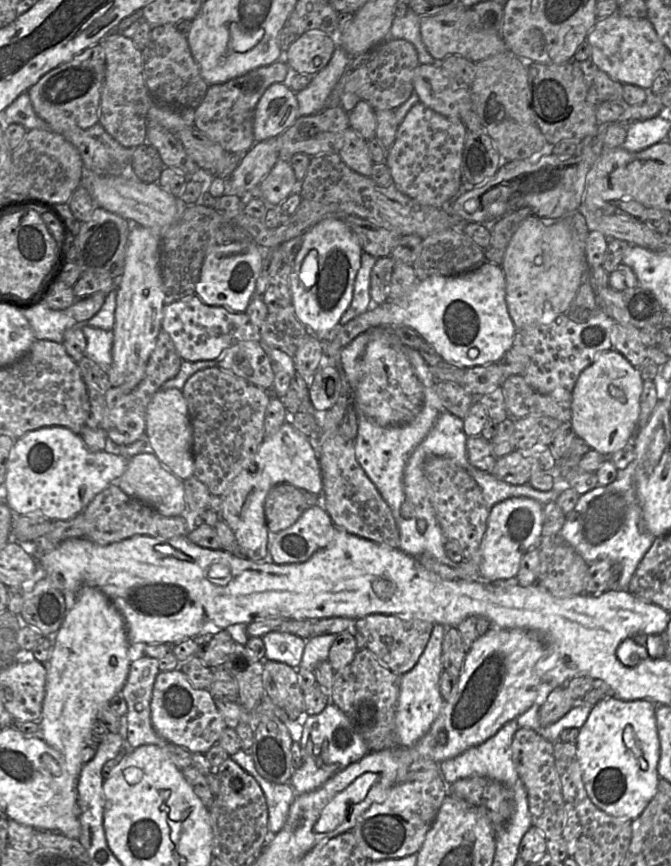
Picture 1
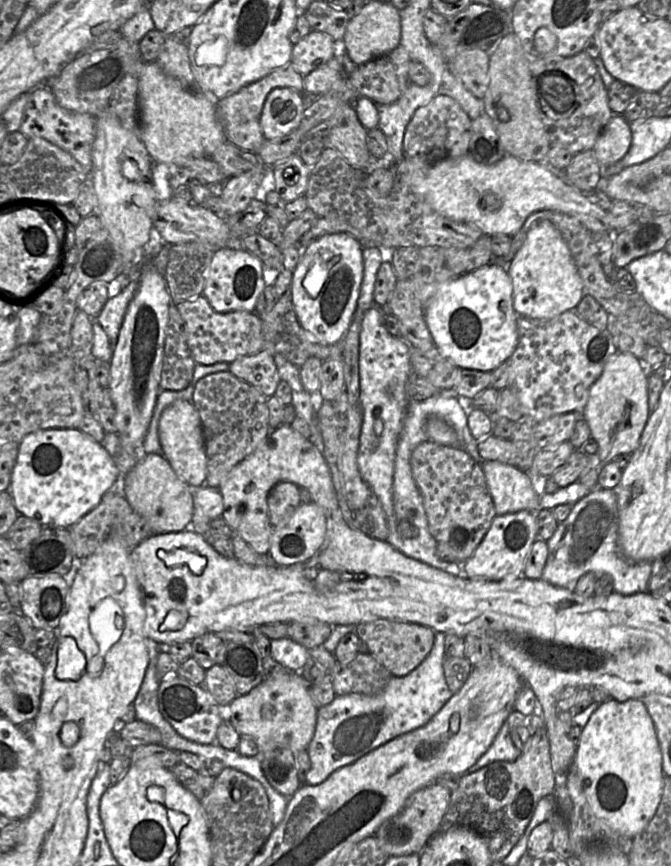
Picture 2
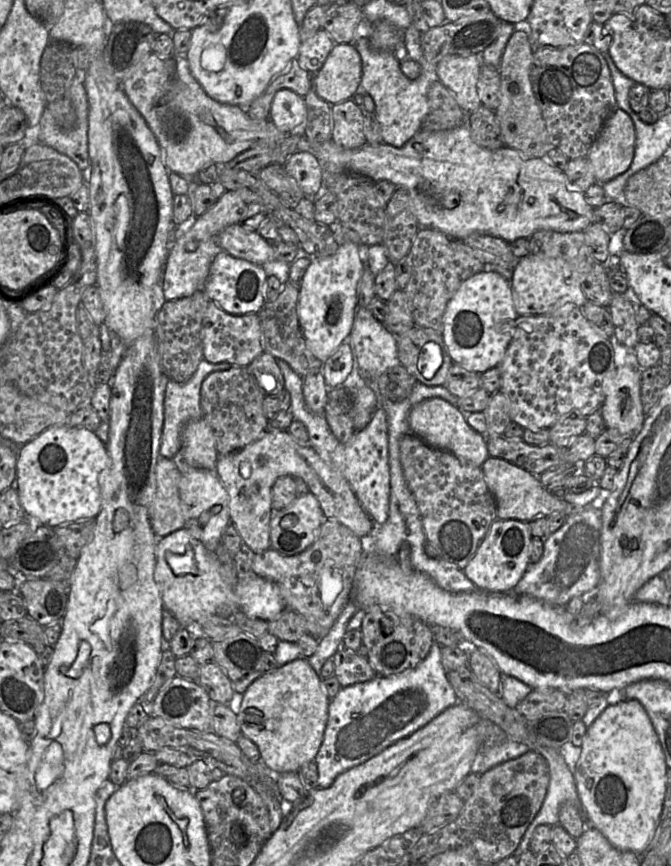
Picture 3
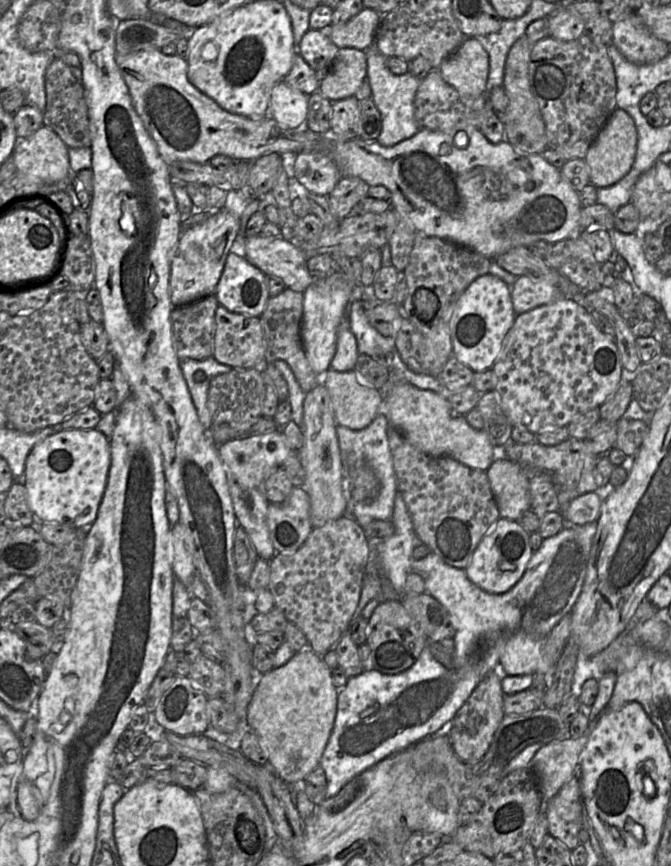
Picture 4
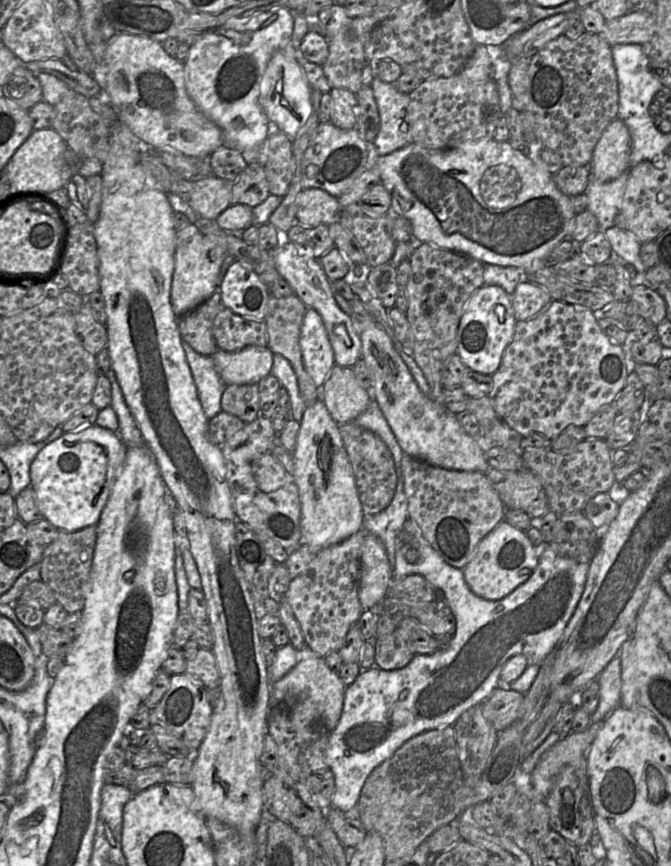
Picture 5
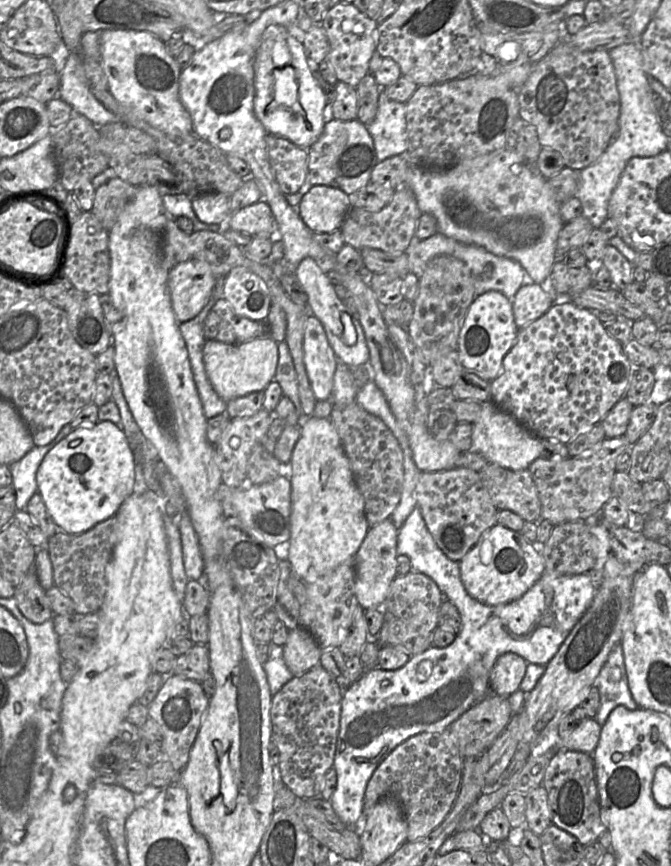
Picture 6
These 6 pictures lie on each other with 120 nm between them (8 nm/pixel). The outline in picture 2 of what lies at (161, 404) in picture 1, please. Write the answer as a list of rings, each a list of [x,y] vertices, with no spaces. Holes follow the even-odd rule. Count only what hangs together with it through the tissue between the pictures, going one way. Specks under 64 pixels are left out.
[[[177,399],[167,406],[160,417],[158,434],[164,457],[175,473],[192,488],[205,485],[207,457],[200,415],[192,401]]]

